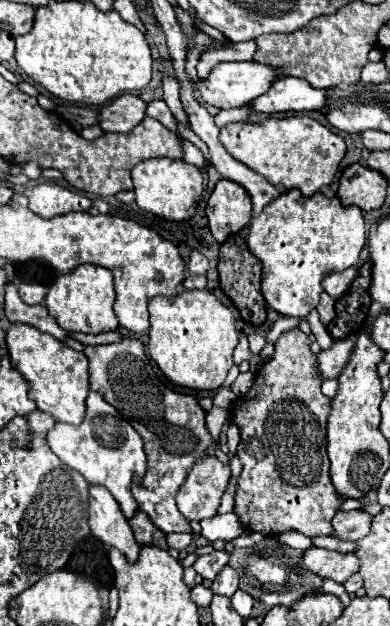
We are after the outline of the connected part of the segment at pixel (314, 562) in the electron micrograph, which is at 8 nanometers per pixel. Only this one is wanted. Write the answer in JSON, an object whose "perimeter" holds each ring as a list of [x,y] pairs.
{"perimeter":[[[307,548],[299,560],[301,568],[311,570],[313,574],[321,578],[331,578],[339,584],[343,584],[351,574],[357,572],[359,560],[353,554],[341,554],[341,552],[331,552],[325,548]]]}

